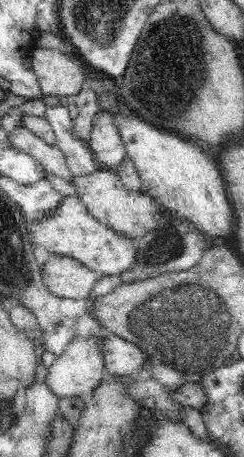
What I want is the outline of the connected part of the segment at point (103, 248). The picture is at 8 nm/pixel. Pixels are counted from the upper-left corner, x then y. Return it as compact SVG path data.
M68 196L63 197L58 207L50 212L45 218L34 220L33 226L29 227L29 236L32 239L33 247L40 245L50 254L60 254L64 257L76 258L82 265L88 266L88 269L100 273L101 276L116 276L122 272L128 271L134 264L138 249L134 246L134 239L124 233L116 233L110 229L104 222L98 221L92 214L87 212L87 208L80 197Z

